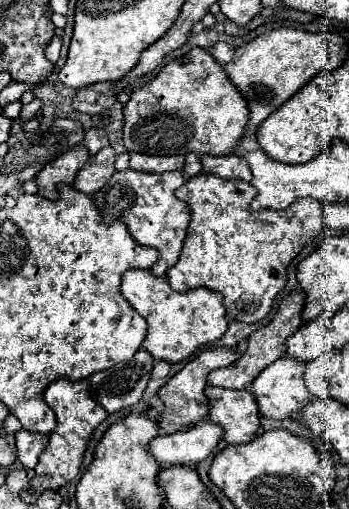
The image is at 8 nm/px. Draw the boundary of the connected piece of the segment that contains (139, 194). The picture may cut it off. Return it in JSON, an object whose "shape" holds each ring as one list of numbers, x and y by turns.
{"shape":[[120,171,114,173,108,185,104,185,96,195,94,203,104,219,106,225,112,225,114,221,122,221,130,235,146,247,154,247,160,251,158,263,150,269,152,275,164,277,164,273,178,261,182,243,186,237,186,227,190,223,190,211,186,209,186,203,174,197,174,191,184,185,184,173,140,173,140,171]]}

